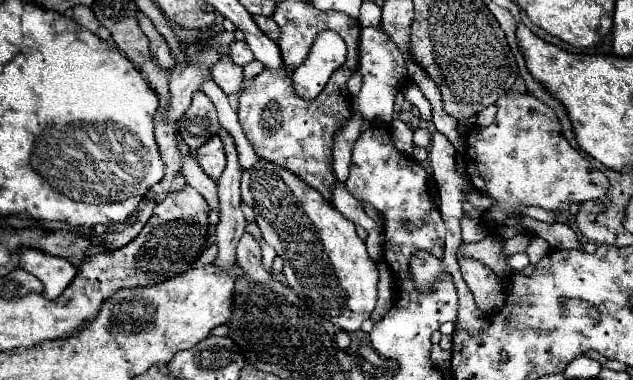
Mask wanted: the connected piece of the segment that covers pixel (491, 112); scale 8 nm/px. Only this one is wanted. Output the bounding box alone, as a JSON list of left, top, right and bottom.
[476,105,496,127]

